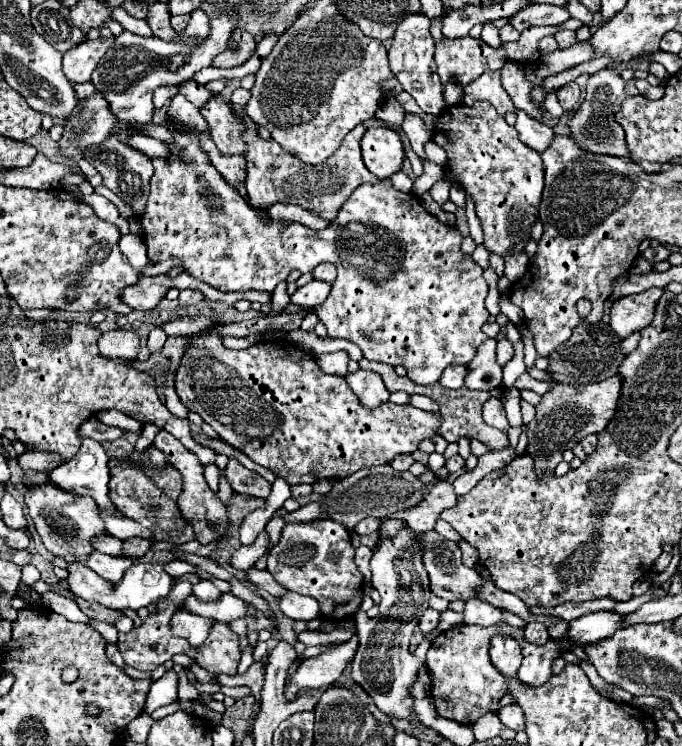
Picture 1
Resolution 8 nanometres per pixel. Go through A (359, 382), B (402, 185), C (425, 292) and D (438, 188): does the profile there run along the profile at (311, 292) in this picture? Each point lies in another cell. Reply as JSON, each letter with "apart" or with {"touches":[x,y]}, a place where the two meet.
{"A":"apart","B":"apart","C":{"touches":[325,299]},"D":"apart"}

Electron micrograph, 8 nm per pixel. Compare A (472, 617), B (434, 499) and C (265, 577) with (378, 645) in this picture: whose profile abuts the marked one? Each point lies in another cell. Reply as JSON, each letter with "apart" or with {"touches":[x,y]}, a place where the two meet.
{"A":"apart","B":{"touches":[411,527]},"C":"apart"}

